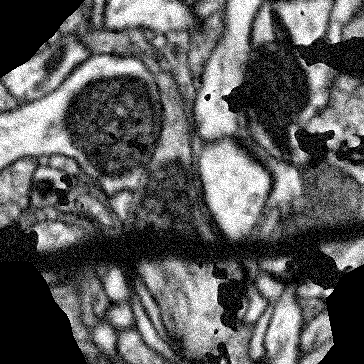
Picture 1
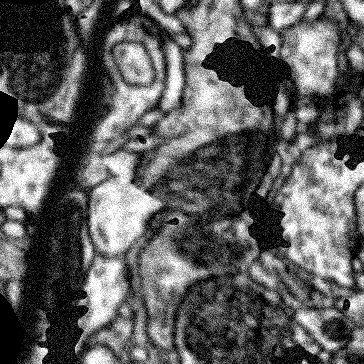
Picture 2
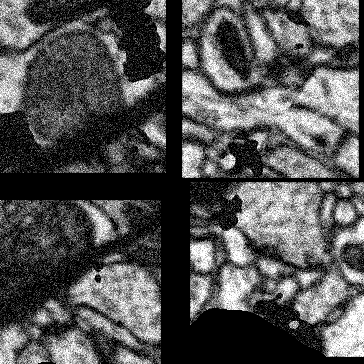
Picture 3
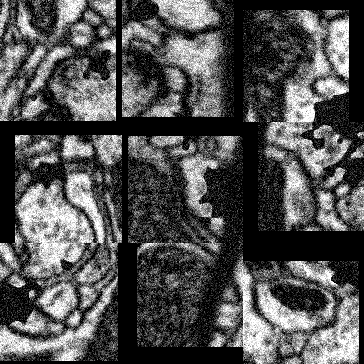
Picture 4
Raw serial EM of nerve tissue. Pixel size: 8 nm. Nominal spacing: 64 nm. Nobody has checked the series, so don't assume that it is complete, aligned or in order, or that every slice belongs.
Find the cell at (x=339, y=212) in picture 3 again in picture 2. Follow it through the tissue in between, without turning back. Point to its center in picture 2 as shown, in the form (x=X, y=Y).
(x=283, y=15)

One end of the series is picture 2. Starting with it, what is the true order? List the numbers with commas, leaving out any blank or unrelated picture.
2, 1, 4, 3

